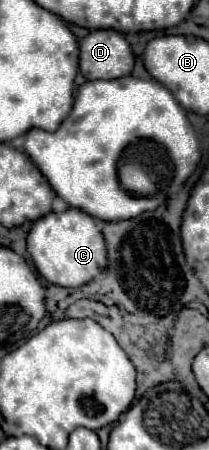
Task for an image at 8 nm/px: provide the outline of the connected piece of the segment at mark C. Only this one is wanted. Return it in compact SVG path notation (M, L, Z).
M78 209L50 213L34 221L28 233L28 253L38 273L60 287L82 287L106 267L106 245L94 219Z

